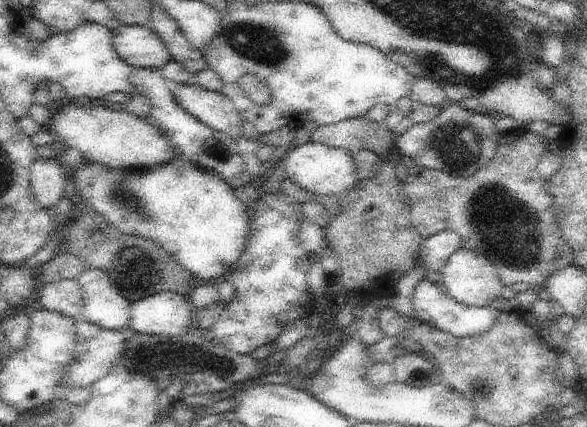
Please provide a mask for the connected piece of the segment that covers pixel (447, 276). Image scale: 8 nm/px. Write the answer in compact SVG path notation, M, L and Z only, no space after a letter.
M459 249L441 274L447 293L470 307L488 307L505 286L491 261L477 250Z

